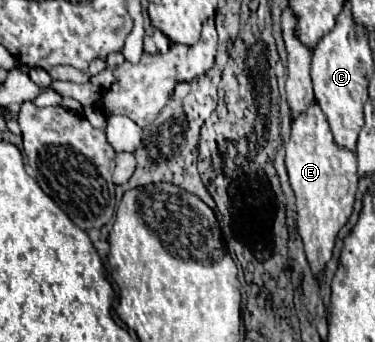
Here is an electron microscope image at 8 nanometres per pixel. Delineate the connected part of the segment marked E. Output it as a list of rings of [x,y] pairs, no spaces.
[[[312,100],[312,104],[292,120],[292,134],[286,142],[286,168],[296,196],[296,226],[302,236],[310,268],[320,276],[324,264],[332,258],[338,230],[352,214],[358,174],[356,154],[334,142],[330,124],[316,100]]]

